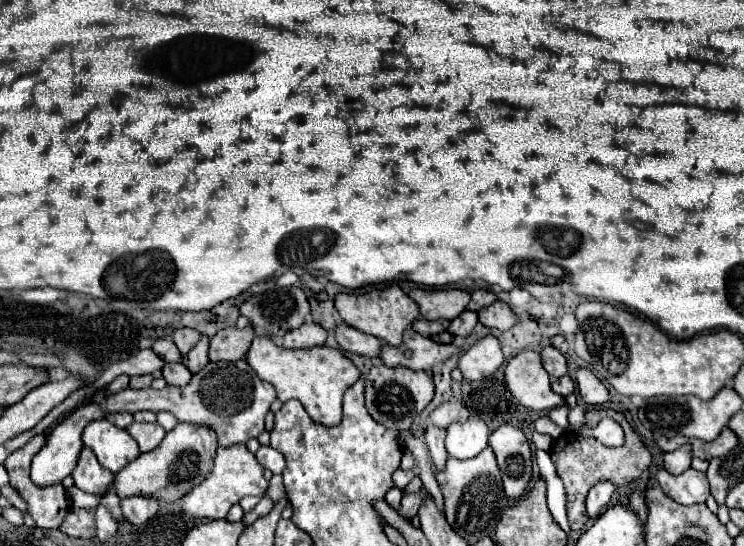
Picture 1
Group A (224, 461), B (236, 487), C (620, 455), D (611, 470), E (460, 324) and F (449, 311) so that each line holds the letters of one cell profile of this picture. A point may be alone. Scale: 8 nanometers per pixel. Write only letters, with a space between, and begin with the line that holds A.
A B
C D
E
F

